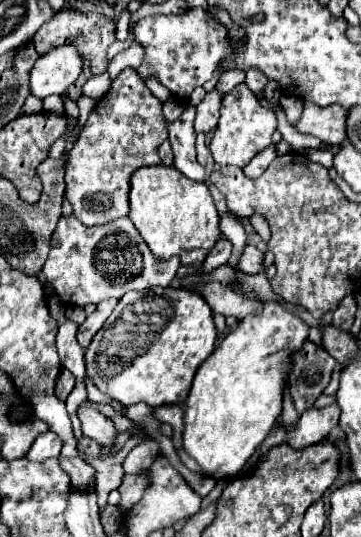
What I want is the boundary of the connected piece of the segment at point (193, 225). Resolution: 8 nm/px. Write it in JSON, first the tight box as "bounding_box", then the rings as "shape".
{"bounding_box":[129,165,221,265],"shape":[[[155,165],[137,169],[131,177],[129,201],[129,219],[157,259],[165,261],[177,255],[181,265],[201,265],[221,235],[219,213],[207,185],[187,179],[173,167]]]}

